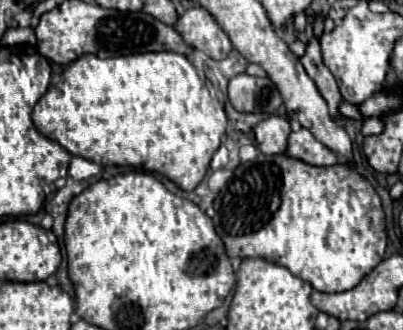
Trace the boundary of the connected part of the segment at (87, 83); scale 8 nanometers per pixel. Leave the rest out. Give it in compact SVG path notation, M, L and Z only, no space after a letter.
M172 51L136 53L110 59L84 55L70 63L60 75L60 81L40 97L32 111L32 121L42 135L58 141L72 155L90 159L101 166L136 167L160 173L174 181L182 191L192 191L204 179L210 159L220 147L226 131L224 104L212 100L192 63L184 55Z

